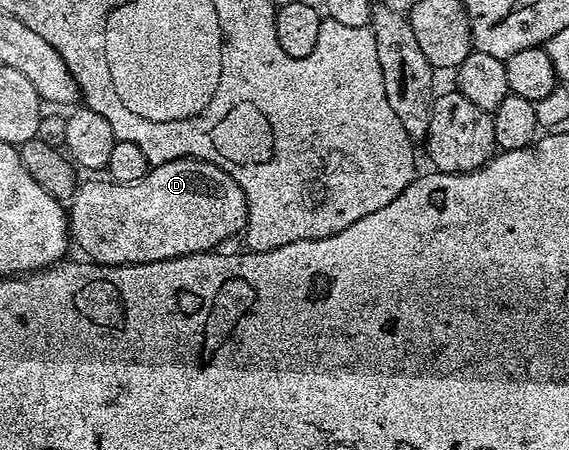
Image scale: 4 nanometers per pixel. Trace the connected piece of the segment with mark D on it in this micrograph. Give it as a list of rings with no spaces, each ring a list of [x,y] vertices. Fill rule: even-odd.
[[[182,157],[181,159],[173,159],[169,163],[161,163],[160,165],[148,168],[147,173],[141,179],[130,181],[122,185],[119,181],[104,179],[104,181],[87,181],[76,188],[69,202],[69,233],[79,244],[79,249],[84,258],[95,262],[97,265],[140,265],[141,263],[157,263],[165,259],[173,259],[174,257],[184,257],[185,255],[193,255],[194,253],[210,253],[222,241],[227,241],[230,237],[238,238],[243,230],[247,228],[247,200],[245,199],[245,191],[238,185],[235,180],[225,171],[221,171],[221,167],[217,167],[208,161],[199,161],[195,157]]]

